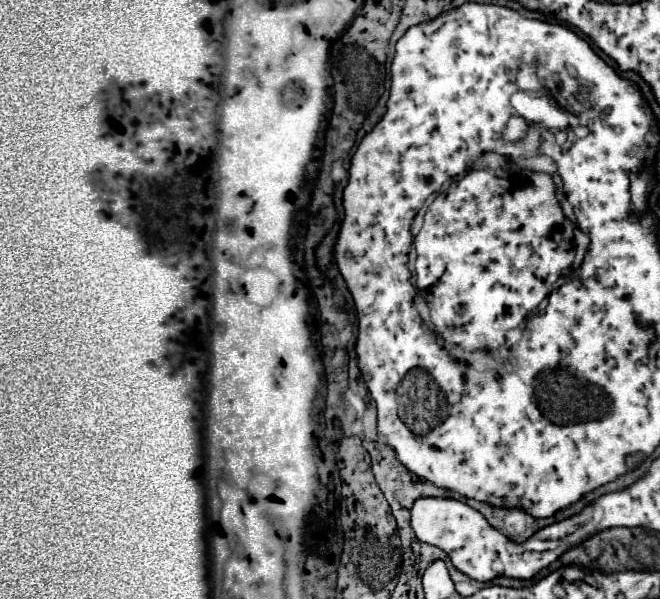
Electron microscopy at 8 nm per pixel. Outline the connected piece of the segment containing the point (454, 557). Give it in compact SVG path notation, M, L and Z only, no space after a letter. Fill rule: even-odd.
M420 497L414 501L412 507L412 529L418 537L418 541L440 547L454 567L468 577L476 581L492 581L498 575L506 577L518 577L518 579L530 579L540 569L548 567L552 561L556 561L568 547L562 547L562 543L554 549L526 549L526 545L516 545L516 551L508 551L508 537L504 537L500 531L496 531L482 513L472 509L470 505L458 501L458 499L440 499L440 497Z

